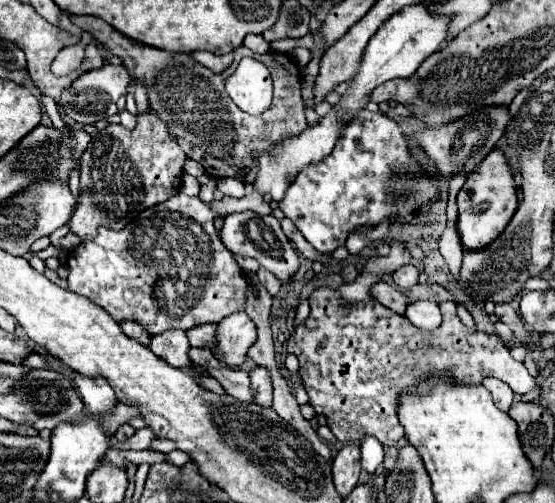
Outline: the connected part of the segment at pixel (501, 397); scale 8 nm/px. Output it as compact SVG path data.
M486 378L484 380L484 386L488 388L488 392L492 394L494 398L494 404L502 410L502 412L508 412L512 402L514 402L514 392L510 392L510 386L508 384L502 384L502 380L494 380L494 378Z

